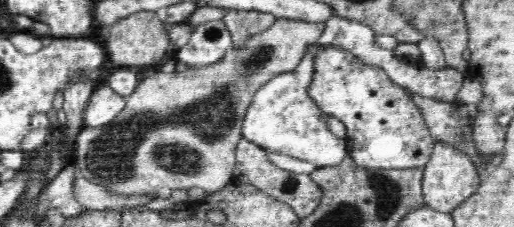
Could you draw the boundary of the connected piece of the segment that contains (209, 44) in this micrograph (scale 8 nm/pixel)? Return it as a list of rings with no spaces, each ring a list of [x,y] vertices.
[[[215,19],[195,26],[189,41],[178,50],[175,59],[188,68],[216,63],[232,44],[233,39],[224,20]]]

